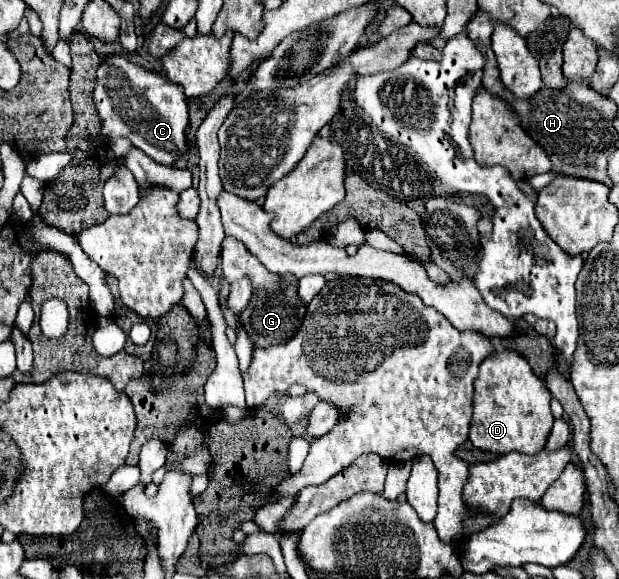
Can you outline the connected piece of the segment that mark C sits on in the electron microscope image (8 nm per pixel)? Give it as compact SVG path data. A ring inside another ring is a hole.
M109 57L97 69L97 85L93 91L99 117L103 119L101 139L127 137L143 149L153 161L175 167L177 159L189 153L185 129L189 125L187 97L179 85L169 83L163 75L149 73L143 67L129 63L127 57Z

